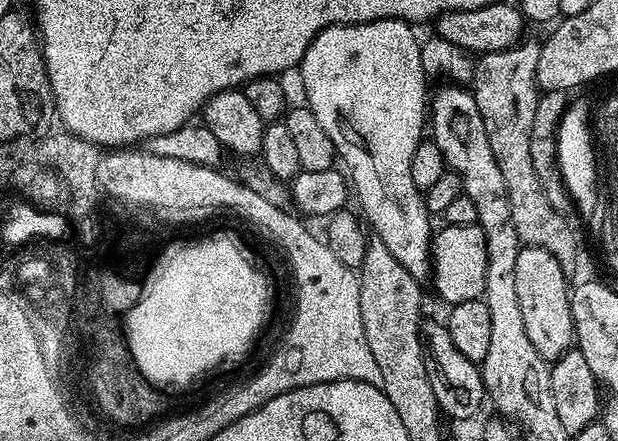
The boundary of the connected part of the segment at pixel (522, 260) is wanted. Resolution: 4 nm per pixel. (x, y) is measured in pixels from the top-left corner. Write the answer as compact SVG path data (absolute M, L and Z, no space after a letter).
M524 245L518 255L518 263L514 263L514 280L518 291L518 304L522 306L522 320L526 322L526 335L530 335L530 343L534 343L534 351L542 355L542 359L549 363L557 361L567 349L573 348L576 332L574 319L570 311L570 280L566 274L565 265L550 251L542 247Z

